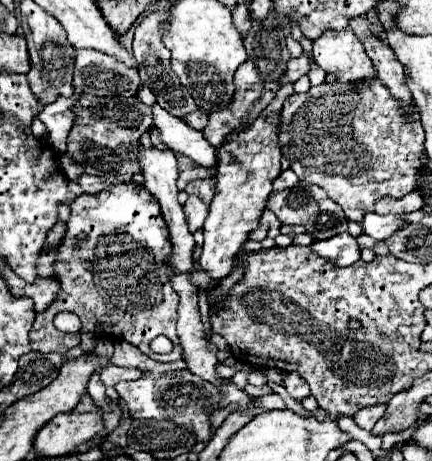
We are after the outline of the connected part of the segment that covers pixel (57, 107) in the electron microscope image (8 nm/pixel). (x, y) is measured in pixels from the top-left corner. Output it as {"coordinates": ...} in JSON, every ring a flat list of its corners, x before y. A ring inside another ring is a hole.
{"coordinates":[[73,94,71,98,57,98,53,104,45,106,37,114,37,118,45,124,47,134,49,134,49,138,51,138,51,142,53,142,53,146,57,150,63,150,67,130,69,130,69,126,73,122,71,108,73,108,75,102,77,102,77,94]]}

